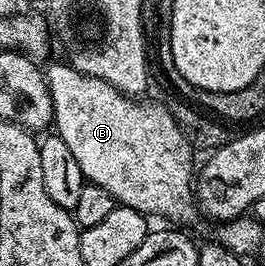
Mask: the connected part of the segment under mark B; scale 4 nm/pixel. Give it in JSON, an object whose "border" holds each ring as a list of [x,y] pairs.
{"border":[[[66,61],[52,63],[48,68],[45,66],[42,71],[42,78],[48,88],[48,98],[52,100],[52,117],[54,120],[55,134],[59,135],[62,141],[66,141],[66,146],[70,148],[70,153],[74,153],[74,157],[78,161],[78,169],[82,169],[82,173],[87,182],[106,189],[106,193],[110,193],[110,197],[114,197],[119,206],[141,211],[146,217],[161,215],[162,218],[169,219],[172,222],[169,224],[172,225],[196,223],[199,219],[202,219],[202,212],[198,206],[198,200],[194,190],[194,167],[192,171],[194,148],[189,145],[187,137],[182,133],[182,129],[177,125],[175,117],[172,116],[172,112],[167,106],[159,107],[156,103],[140,103],[144,101],[131,95],[123,95],[118,89],[114,89],[114,85],[110,85],[98,77],[90,77],[89,75],[78,73]]]}

